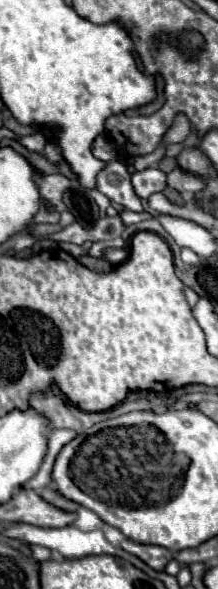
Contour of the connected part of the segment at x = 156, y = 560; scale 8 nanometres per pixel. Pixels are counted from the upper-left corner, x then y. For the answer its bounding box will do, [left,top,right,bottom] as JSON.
[121,539,173,571]

